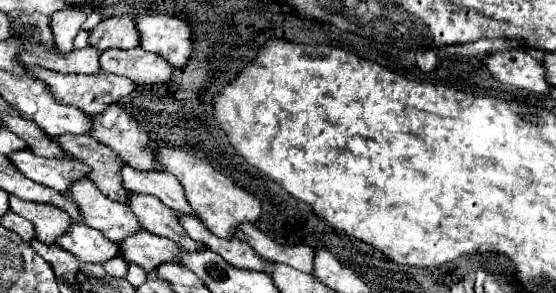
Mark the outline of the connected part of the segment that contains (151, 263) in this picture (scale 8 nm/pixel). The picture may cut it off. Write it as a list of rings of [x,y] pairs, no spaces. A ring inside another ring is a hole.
[[[146,230],[136,232],[120,244],[126,254],[126,262],[138,264],[146,272],[156,270],[160,264],[180,264],[180,246],[168,238],[160,238]]]

